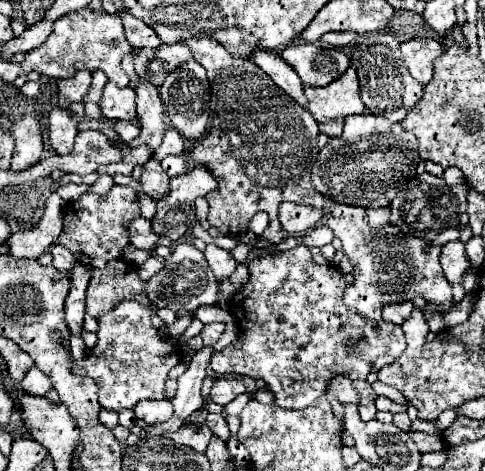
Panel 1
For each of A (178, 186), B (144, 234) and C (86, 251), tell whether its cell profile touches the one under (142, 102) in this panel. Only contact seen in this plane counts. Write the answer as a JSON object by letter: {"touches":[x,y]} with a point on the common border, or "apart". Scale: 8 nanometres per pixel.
{"A":"apart","B":"apart","C":"apart"}

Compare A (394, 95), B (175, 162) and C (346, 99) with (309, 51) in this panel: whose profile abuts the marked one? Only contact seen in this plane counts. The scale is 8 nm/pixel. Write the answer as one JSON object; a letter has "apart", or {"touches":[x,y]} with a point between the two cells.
{"A":{"touches":[347,56]},"B":"apart","C":{"touches":[328,83]}}

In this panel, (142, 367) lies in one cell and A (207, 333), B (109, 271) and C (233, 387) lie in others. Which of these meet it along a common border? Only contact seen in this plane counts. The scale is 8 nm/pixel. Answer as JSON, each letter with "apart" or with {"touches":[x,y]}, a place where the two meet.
{"A":"apart","B":{"touches":[124,301]},"C":"apart"}

